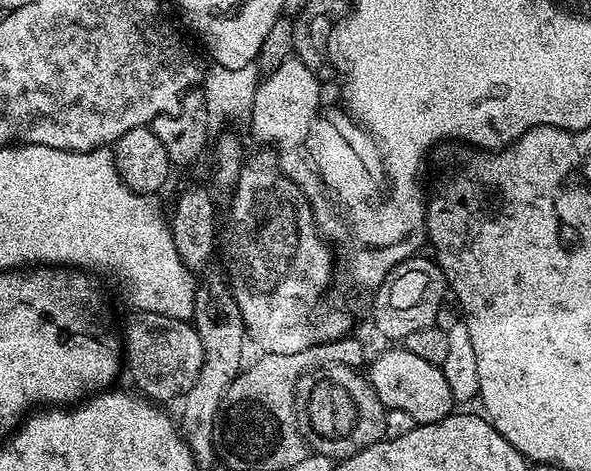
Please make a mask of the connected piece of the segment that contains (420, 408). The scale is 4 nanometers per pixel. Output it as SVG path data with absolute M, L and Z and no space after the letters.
M404 348L385 350L372 362L373 359L368 363L367 377L375 388L375 396L379 396L386 410L399 408L402 412L408 412L419 426L435 424L454 413L451 387L447 385L447 376L443 376L440 366L422 360L415 356L415 352Z

